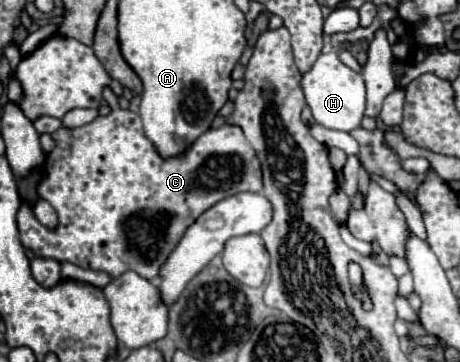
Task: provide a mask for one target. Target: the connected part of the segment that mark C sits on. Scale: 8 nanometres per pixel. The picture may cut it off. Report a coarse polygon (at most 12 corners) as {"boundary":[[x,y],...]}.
{"boundary":[[119,109],[61,127],[37,257],[155,279],[261,165],[235,125],[163,159]]}

